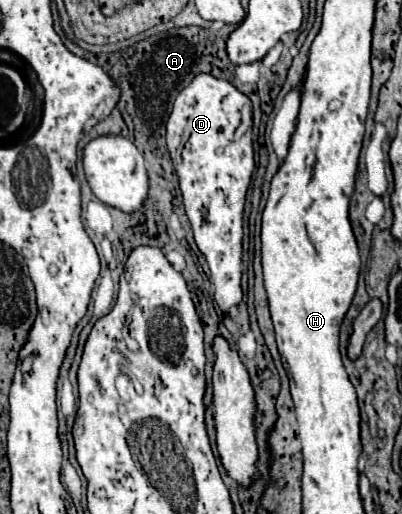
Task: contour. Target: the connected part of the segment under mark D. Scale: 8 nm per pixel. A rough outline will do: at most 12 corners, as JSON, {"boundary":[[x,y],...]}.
{"boundary":[[198,74],[166,142],[214,300],[242,302],[254,150],[228,80]]}

